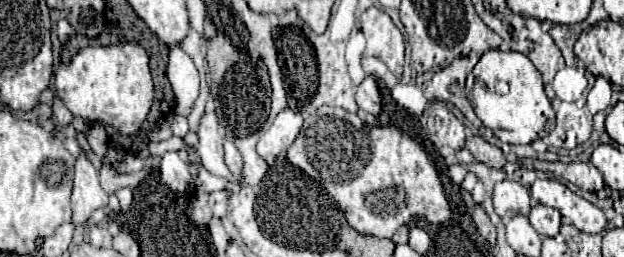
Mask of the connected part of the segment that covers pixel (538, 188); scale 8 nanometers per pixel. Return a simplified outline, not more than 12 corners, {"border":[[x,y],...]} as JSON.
{"border":[[536,180],[530,196],[582,232],[606,226],[598,206],[558,180]]}

